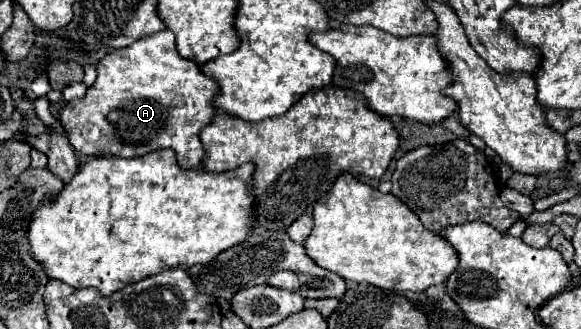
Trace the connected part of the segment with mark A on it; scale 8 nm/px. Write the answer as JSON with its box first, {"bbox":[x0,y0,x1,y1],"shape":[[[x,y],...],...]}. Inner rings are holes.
{"bbox":[60,30,220,168],"shape":[[[162,30],[144,36],[132,46],[112,50],[96,66],[98,78],[82,102],[68,102],[60,122],[70,134],[70,144],[90,156],[144,156],[158,148],[172,148],[180,166],[200,168],[206,152],[200,130],[216,116],[214,98],[220,86],[192,60],[176,52],[176,36]]]}

